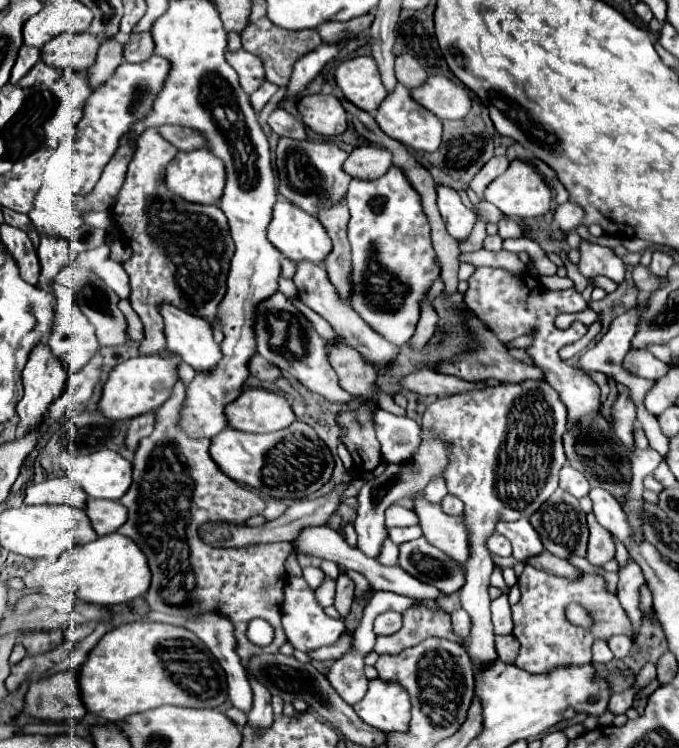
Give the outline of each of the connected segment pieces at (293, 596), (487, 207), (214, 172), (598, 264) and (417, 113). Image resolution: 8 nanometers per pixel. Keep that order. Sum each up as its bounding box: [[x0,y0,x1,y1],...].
[[282,577,344,653],[478,201,506,223],[166,149,226,205],[578,239,626,283],[376,85,442,151]]

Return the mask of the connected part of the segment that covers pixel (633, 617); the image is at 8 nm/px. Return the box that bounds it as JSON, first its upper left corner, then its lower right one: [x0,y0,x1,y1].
[618,557,644,633]

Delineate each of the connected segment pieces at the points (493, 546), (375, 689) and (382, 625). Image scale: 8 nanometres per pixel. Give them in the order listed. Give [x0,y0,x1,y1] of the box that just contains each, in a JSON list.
[[488,533,512,557],[354,679,410,731],[374,611,402,635]]

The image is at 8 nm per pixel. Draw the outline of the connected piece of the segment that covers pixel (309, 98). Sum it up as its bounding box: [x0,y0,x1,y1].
[296,93,348,137]

